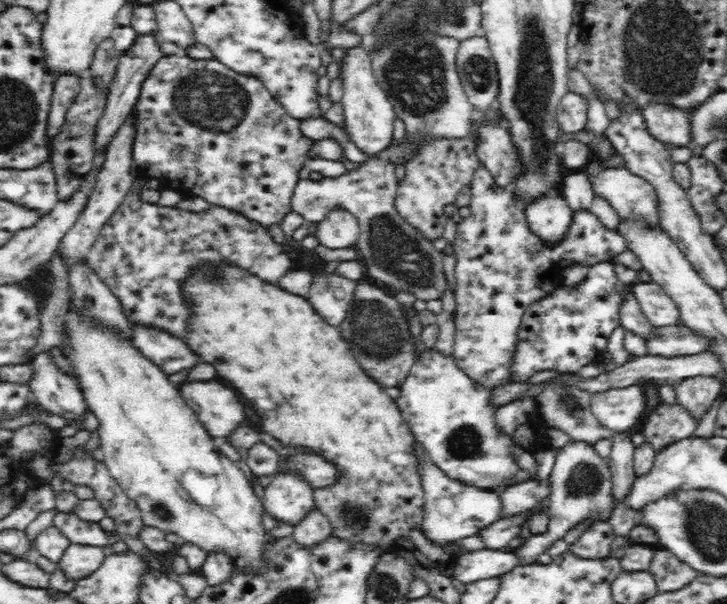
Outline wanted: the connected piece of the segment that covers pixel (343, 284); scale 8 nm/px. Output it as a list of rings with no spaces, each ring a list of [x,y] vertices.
[[[322,265],[312,270],[313,283],[307,299],[320,316],[324,316],[330,324],[336,326],[344,320],[349,306],[353,302],[359,281],[342,278],[333,273],[322,275],[319,272],[321,267]]]

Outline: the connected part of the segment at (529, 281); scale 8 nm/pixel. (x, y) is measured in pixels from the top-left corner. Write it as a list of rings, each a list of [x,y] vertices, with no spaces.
[[[480,164],[474,169],[470,185],[471,217],[462,218],[457,224],[454,241],[457,291],[455,292],[453,356],[470,375],[492,389],[509,382],[505,364],[509,361],[509,353],[512,352],[515,340],[515,330],[524,307],[547,295],[553,289],[553,285],[562,283],[561,272],[568,265],[578,263],[590,266],[605,262],[610,255],[624,250],[626,241],[620,232],[608,229],[598,221],[595,215],[585,211],[575,214],[575,224],[572,224],[568,238],[558,246],[550,248],[530,230],[525,210],[522,210],[520,204],[513,200],[513,196],[509,194],[506,187],[498,187],[494,184],[491,172],[486,165]]]

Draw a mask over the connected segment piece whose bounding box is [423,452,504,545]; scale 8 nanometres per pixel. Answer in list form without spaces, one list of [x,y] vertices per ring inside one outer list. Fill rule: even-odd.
[[[425,452],[423,462],[424,499],[427,500],[424,528],[427,536],[434,540],[436,545],[444,544],[444,541],[451,541],[452,539],[478,535],[490,524],[504,516],[504,499],[502,499],[501,492],[476,488],[450,478],[442,469],[429,460]]]

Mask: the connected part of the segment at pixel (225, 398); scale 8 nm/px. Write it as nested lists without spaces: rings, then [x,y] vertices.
[[[217,379],[188,382],[179,391],[198,422],[212,438],[222,438],[222,440],[228,441],[236,432],[236,428],[240,428],[246,423],[246,412],[244,412],[244,406],[242,406],[238,394],[222,385]]]

